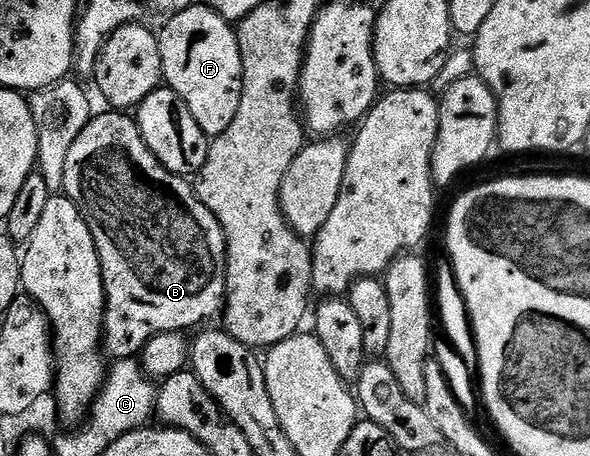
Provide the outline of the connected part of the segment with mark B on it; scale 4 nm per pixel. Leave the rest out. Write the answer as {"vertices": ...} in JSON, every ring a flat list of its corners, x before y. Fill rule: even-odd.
{"vertices":[[107,110,101,114,93,115,88,125,74,138,74,146,70,146,70,158,66,158,66,178,62,189,63,195,69,196,83,214,86,226,90,226,90,234,94,234,94,242,98,250,98,258,102,266,102,278,104,279,104,293,106,294,106,310,104,311,104,338,102,348,113,361,131,360,139,357,143,352,146,342,158,334,167,332,184,332,211,316,219,317,224,310,224,297,228,294,228,243,224,237,222,226,214,214,210,214,208,207,196,197,196,189,183,176,176,176,146,146,146,142,140,133,140,127,136,125,131,115,120,110]]}

